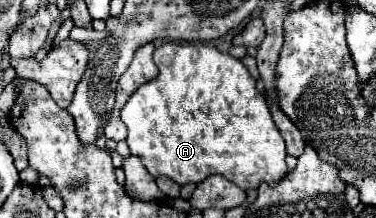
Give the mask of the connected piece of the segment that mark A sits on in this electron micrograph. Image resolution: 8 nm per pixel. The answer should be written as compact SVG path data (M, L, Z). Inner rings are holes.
M165 43L155 49L153 61L159 67L159 75L141 85L121 109L121 119L129 131L127 145L131 155L141 157L145 169L153 177L165 175L185 185L201 183L209 175L219 173L243 191L257 189L261 181L275 185L285 179L289 173L285 163L285 141L271 119L265 97L255 87L255 79L239 59L205 43Z

